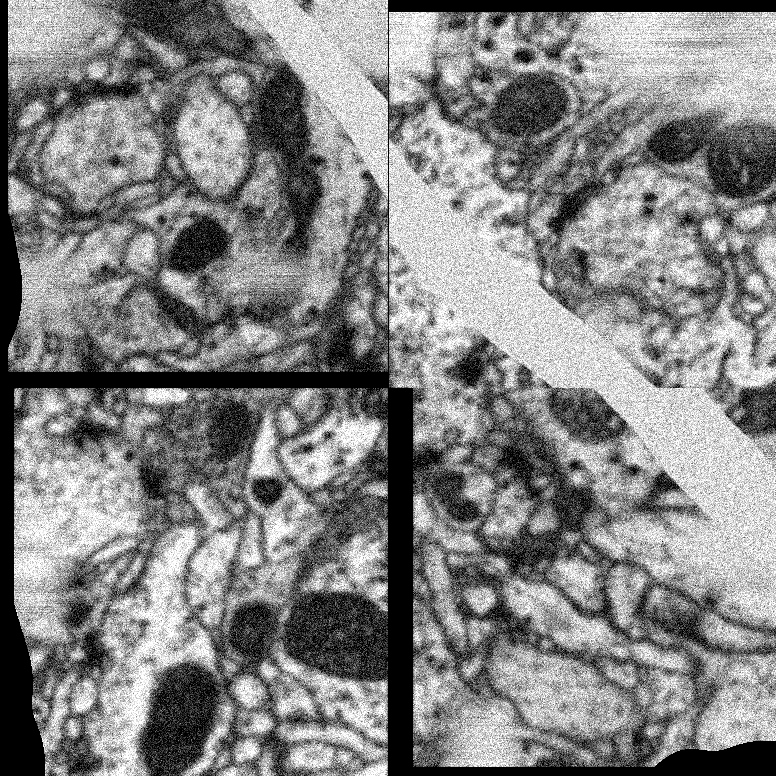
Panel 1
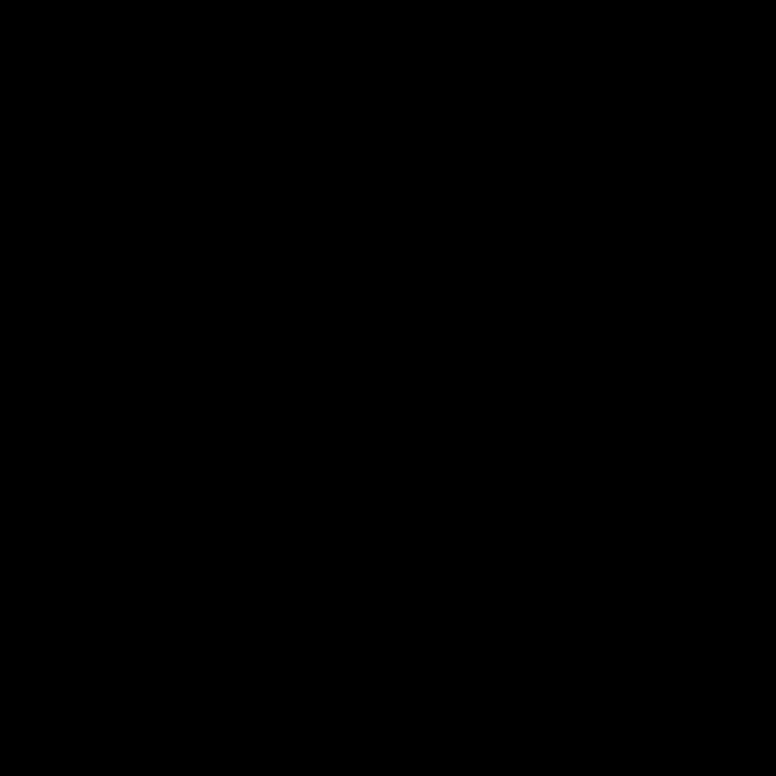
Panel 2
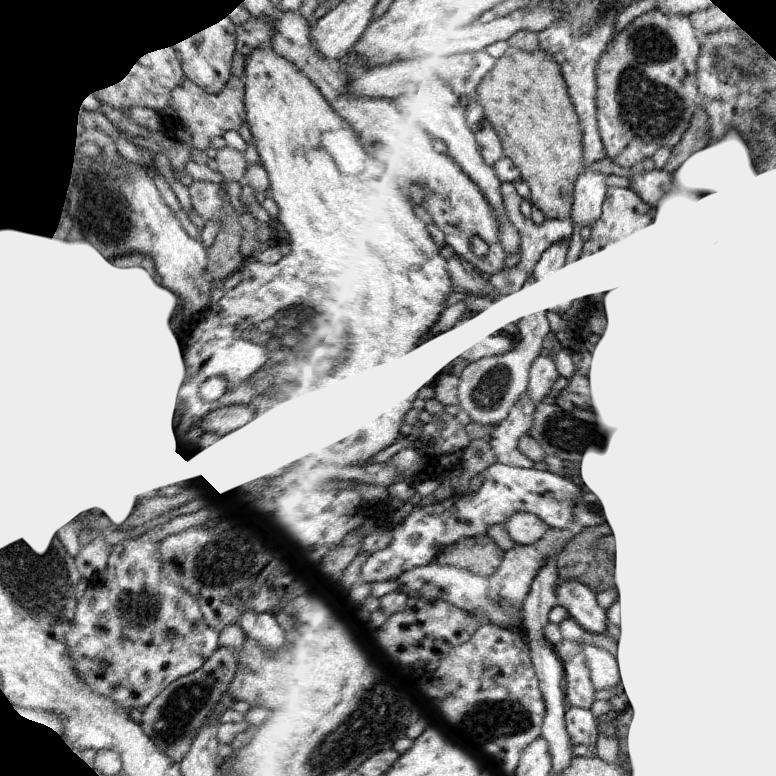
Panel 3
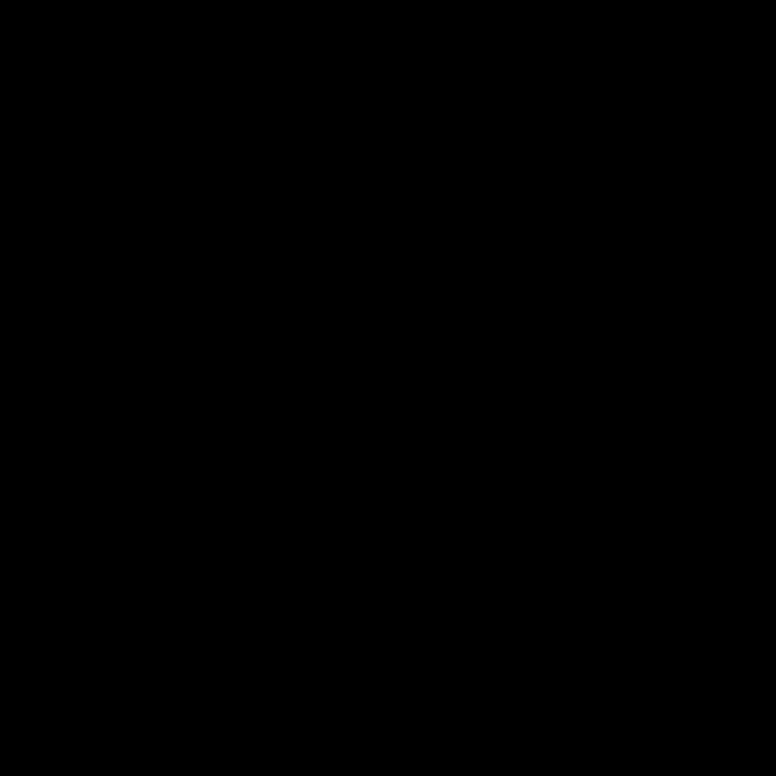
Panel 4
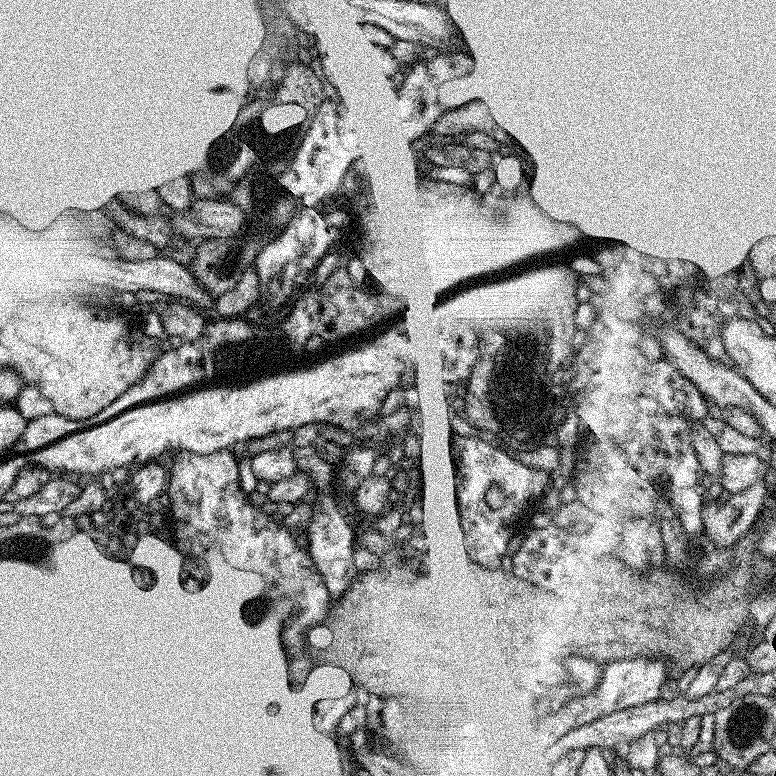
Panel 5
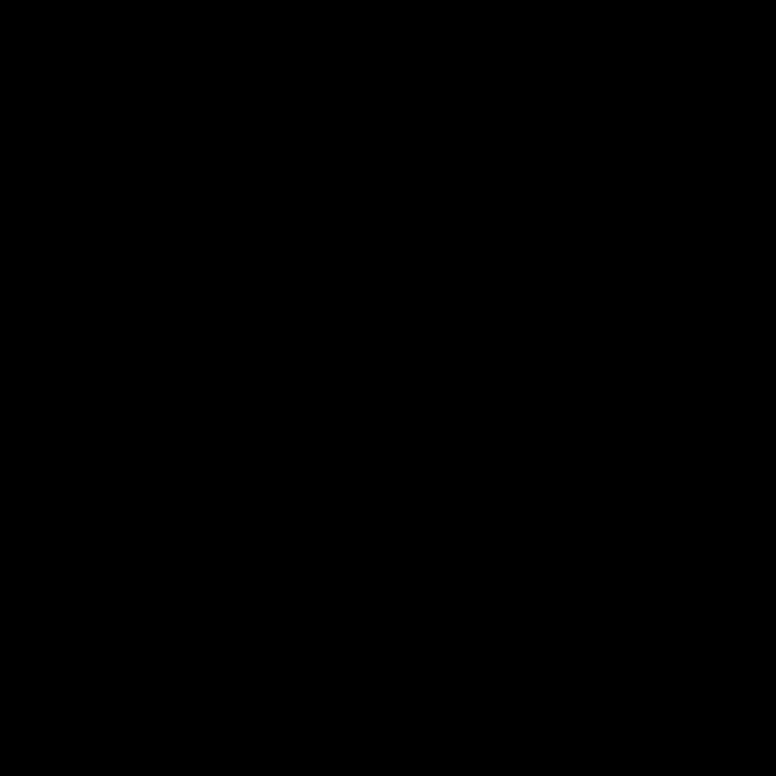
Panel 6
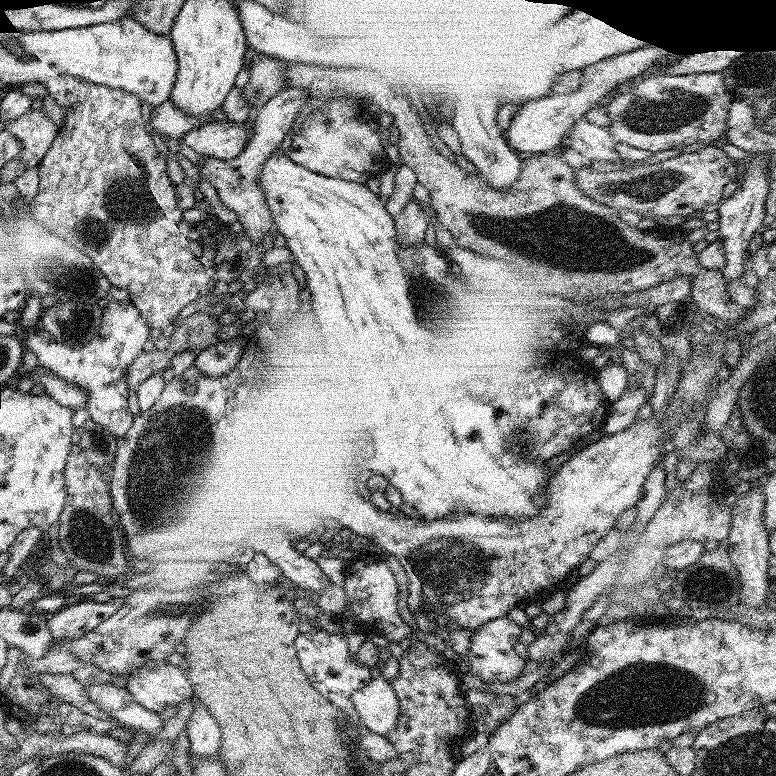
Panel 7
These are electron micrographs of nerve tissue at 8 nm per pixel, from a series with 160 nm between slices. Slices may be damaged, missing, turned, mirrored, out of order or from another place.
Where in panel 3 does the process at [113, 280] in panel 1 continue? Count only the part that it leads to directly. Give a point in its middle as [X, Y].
[579, 724]

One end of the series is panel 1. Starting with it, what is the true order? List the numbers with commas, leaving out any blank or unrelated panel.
1, 3, 7, 5

